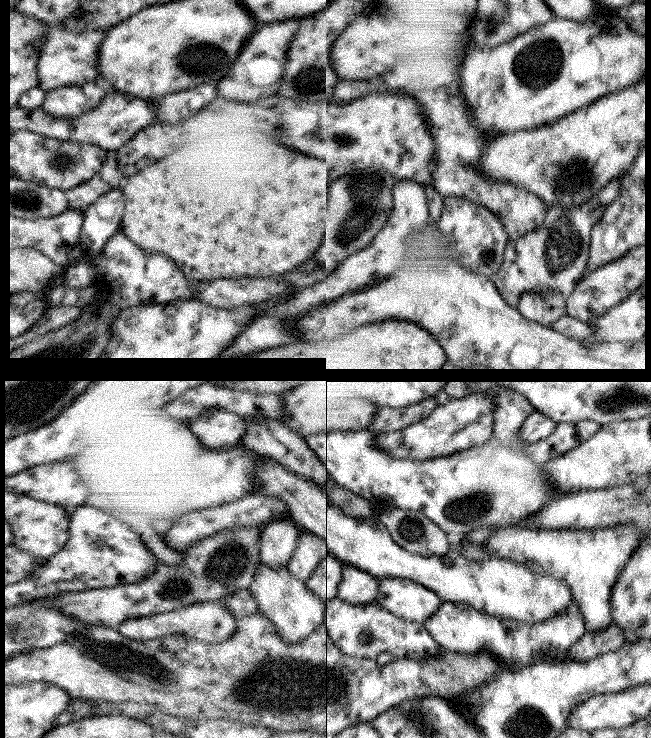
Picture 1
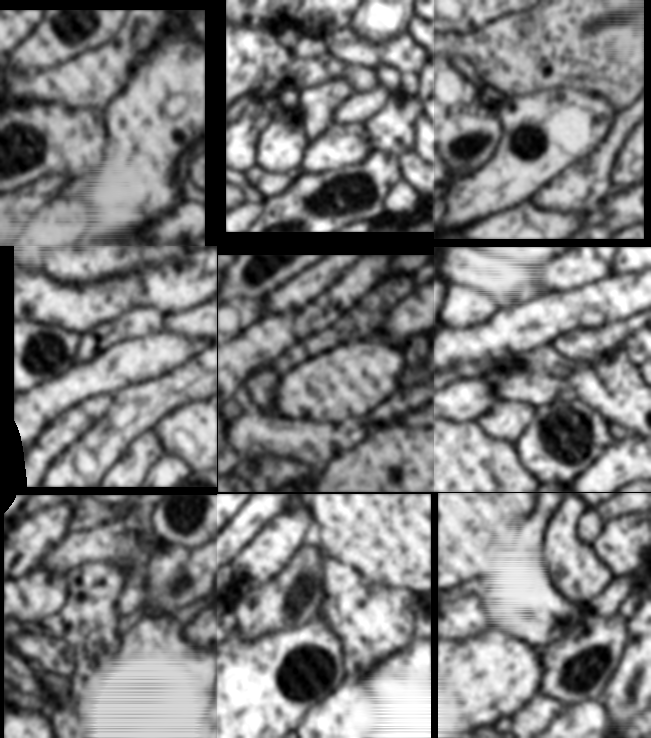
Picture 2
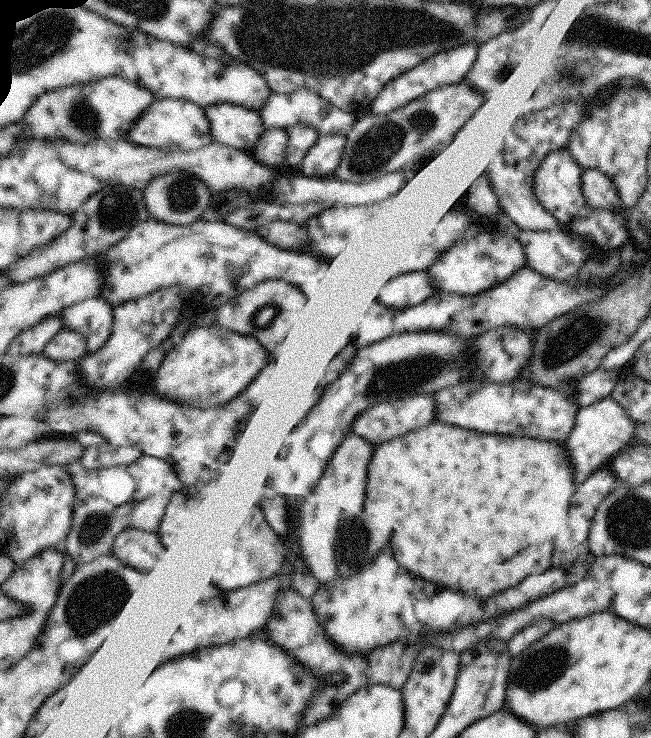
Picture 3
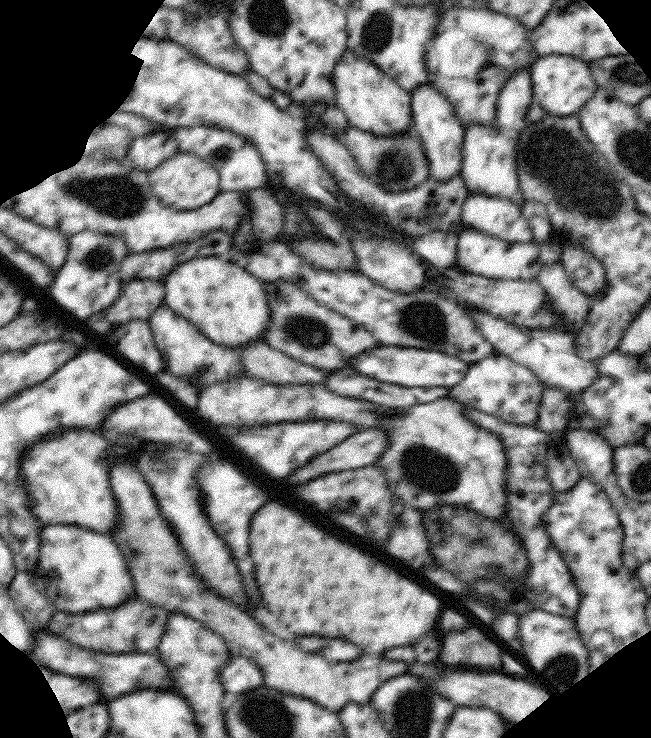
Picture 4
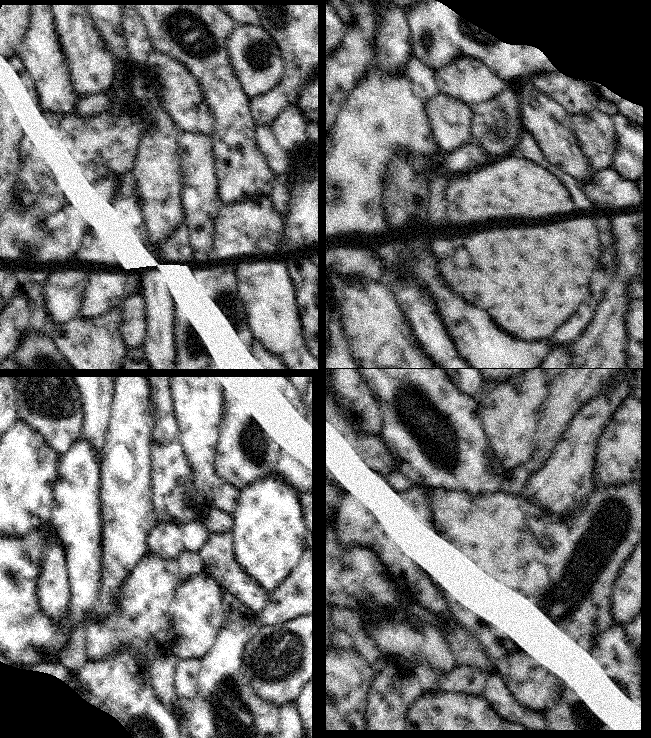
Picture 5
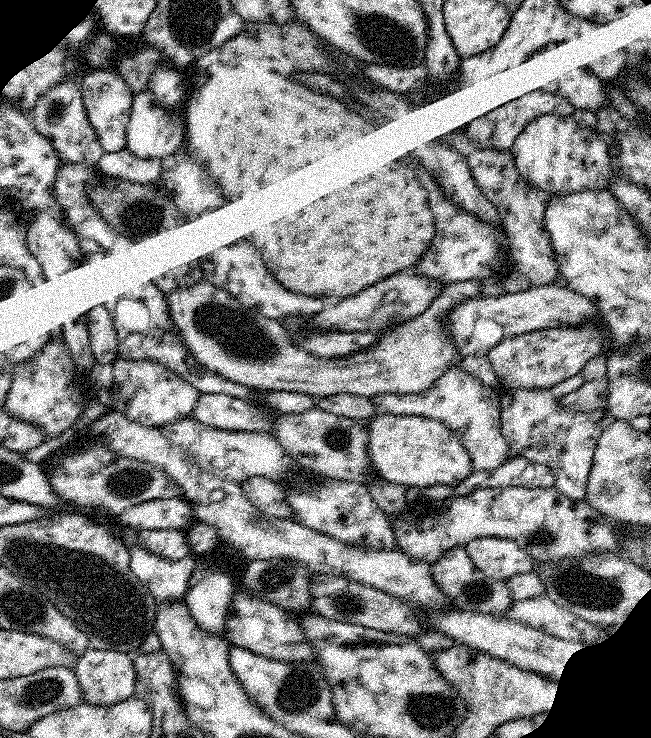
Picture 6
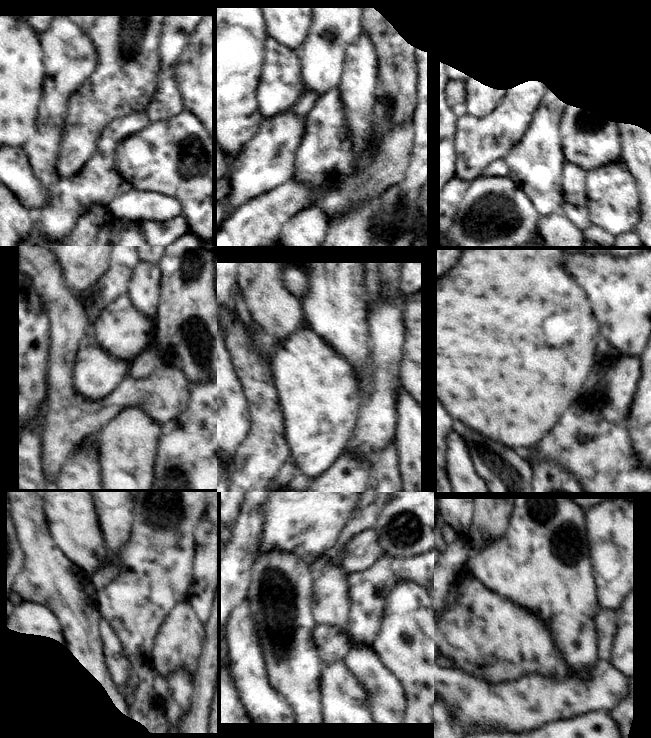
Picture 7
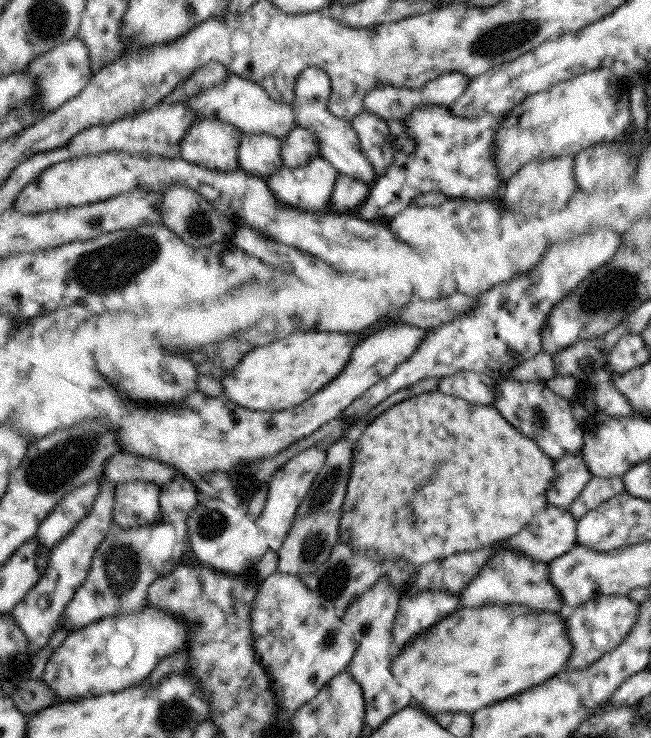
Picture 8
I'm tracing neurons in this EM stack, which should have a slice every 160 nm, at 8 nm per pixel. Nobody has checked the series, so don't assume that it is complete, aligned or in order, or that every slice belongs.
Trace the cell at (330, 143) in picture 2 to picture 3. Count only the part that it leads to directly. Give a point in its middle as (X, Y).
(238, 128)

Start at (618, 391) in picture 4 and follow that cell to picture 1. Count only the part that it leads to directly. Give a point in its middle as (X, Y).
(38, 526)

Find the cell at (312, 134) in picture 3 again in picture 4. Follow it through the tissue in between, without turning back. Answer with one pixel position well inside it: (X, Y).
(506, 221)

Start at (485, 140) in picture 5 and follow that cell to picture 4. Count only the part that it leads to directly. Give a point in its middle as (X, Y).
(478, 645)

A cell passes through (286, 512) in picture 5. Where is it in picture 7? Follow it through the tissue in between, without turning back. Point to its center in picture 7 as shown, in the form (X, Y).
(318, 384)

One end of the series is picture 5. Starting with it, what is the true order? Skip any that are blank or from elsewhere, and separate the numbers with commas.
5, 4, 6, 3, 1, 8, 7, 2

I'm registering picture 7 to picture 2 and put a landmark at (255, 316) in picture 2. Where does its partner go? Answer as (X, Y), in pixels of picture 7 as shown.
(224, 419)

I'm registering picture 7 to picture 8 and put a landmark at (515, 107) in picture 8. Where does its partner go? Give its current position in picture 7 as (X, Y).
(193, 85)

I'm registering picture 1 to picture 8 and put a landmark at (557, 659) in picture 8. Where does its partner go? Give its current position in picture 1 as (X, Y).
(133, 35)

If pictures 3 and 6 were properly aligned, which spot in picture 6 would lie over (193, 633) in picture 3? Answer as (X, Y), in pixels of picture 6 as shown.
(626, 336)

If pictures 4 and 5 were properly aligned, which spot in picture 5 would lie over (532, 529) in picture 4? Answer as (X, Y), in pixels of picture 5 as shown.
(358, 118)

